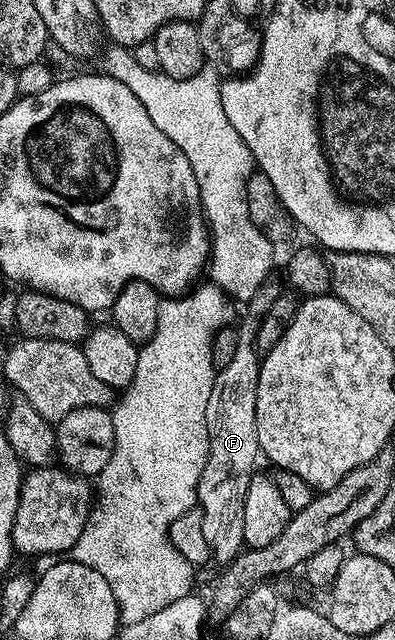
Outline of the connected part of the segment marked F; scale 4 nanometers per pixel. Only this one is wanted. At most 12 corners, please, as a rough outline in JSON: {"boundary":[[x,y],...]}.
{"boundary":[[255,325],[208,394],[198,483],[204,542],[226,566],[244,548],[260,461]]}

